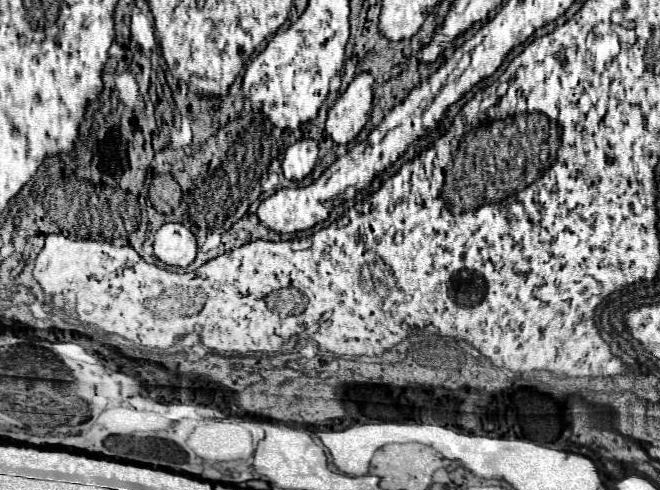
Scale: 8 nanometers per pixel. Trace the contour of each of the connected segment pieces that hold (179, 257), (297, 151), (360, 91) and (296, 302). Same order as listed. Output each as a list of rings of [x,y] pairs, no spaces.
[[[165,223],[153,237],[155,257],[171,267],[187,267],[197,255],[195,235],[181,223]]]
[[[301,139],[289,145],[281,163],[285,179],[289,181],[305,179],[315,169],[317,155],[319,155],[319,147],[313,139]]]
[[[359,73],[349,87],[337,97],[327,111],[325,131],[337,143],[345,145],[353,141],[369,119],[373,103],[373,77],[371,73]]]
[[[293,287],[273,289],[265,297],[267,309],[277,313],[279,317],[299,317],[307,309],[307,303],[309,303],[309,297],[305,297],[305,293]]]

